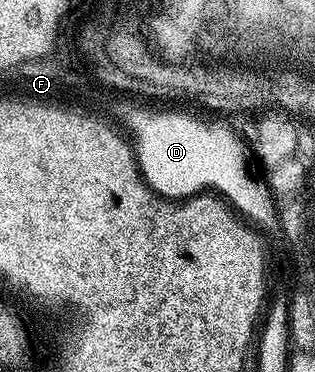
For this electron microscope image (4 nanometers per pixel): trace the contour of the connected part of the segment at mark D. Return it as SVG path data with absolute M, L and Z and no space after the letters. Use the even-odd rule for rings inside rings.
M153 108L150 114L139 114L139 110L131 114L131 110L127 110L126 129L132 134L130 137L133 139L133 153L139 170L143 173L143 179L164 198L182 200L200 192L211 191L226 199L244 219L250 220L256 227L276 225L275 202L268 184L263 180L258 182L247 171L247 154L243 151L245 142L234 133L230 125L218 126L215 122L202 122L191 114L174 114L171 110Z

